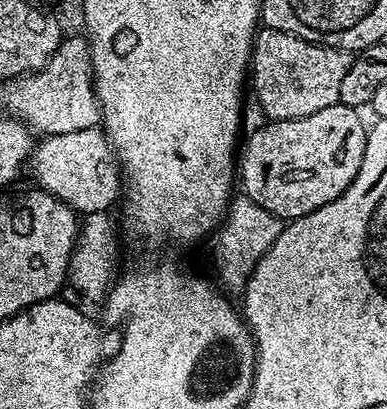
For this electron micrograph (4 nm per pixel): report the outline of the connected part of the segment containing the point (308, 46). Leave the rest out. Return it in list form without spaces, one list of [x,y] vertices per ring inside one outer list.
[[[261,27],[253,41],[250,84],[251,87],[253,84],[256,98],[269,121],[310,117],[339,103],[342,80],[353,59],[353,53],[340,48],[308,43],[285,31]]]

